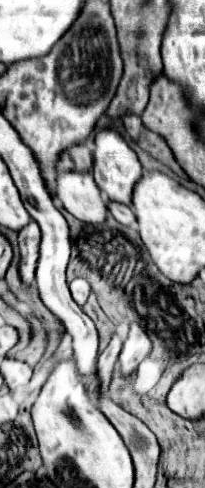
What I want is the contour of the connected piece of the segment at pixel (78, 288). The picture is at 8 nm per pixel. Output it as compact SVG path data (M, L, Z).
M76 278L70 282L70 292L72 292L72 298L78 306L84 306L86 304L86 298L90 294L90 284L84 280L84 278Z

